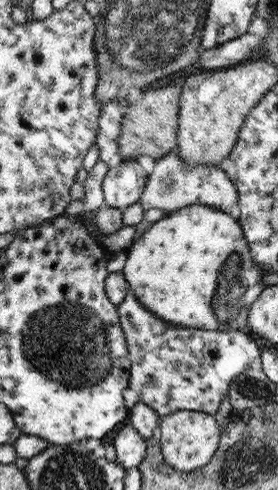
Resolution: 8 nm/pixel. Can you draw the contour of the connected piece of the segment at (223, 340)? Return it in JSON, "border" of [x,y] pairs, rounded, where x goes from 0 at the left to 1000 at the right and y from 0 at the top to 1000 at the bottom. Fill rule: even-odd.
{"border":[[[460,590],[457,606],[432,624],[435,657],[450,690],[460,692],[464,731],[475,735],[471,786],[500,816],[532,824],[583,853],[655,837],[723,839],[773,845],[795,816],[820,812],[835,780],[903,749],[917,731],[932,733],[932,706],[896,686],[860,673],[723,673],[719,669],[651,669],[622,665],[500,620],[493,604]]]}

